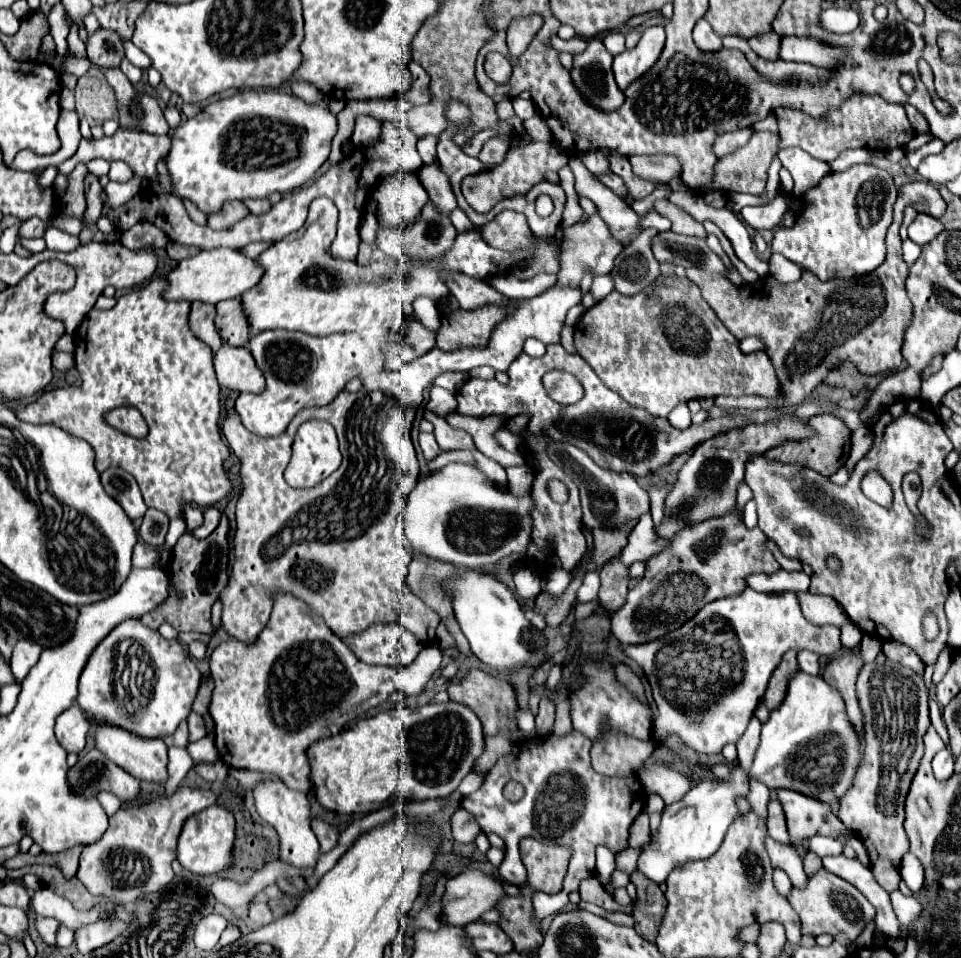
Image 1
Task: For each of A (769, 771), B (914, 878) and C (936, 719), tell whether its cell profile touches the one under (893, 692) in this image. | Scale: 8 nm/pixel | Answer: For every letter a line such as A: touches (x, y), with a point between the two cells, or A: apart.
A: touches (858, 768)
B: touches (900, 864)
C: touches (928, 710)

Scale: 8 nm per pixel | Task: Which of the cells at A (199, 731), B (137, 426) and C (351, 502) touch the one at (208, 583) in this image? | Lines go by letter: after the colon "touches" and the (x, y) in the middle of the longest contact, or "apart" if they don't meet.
A: apart
B: apart
C: touches (229, 536)

